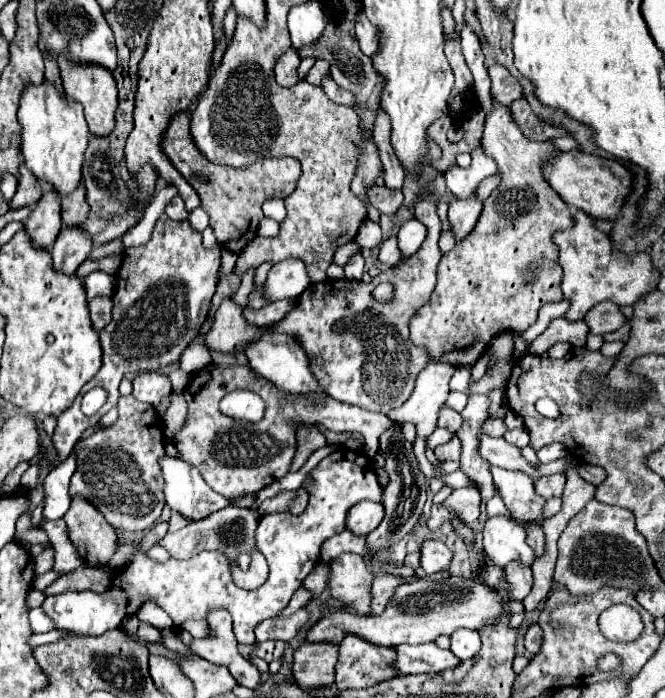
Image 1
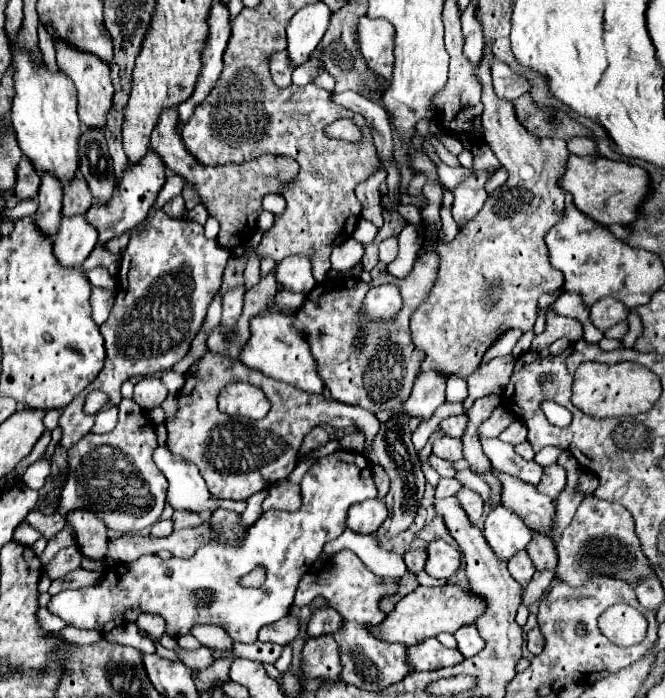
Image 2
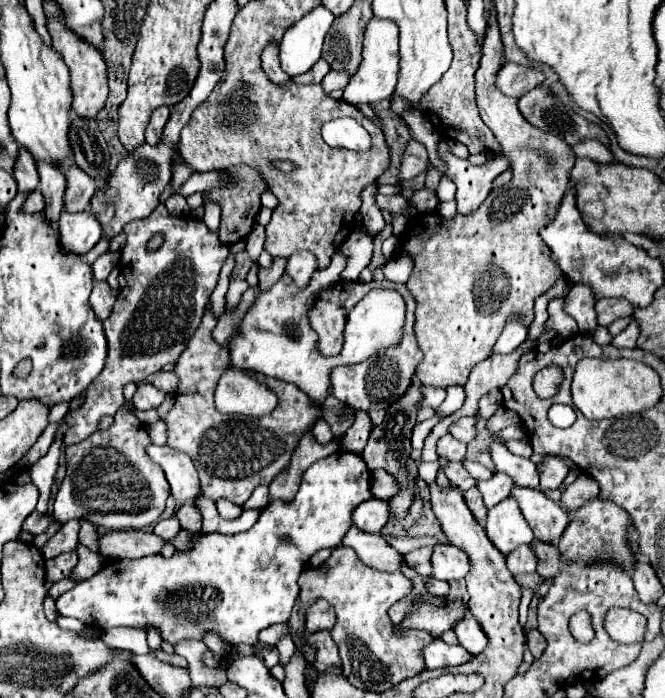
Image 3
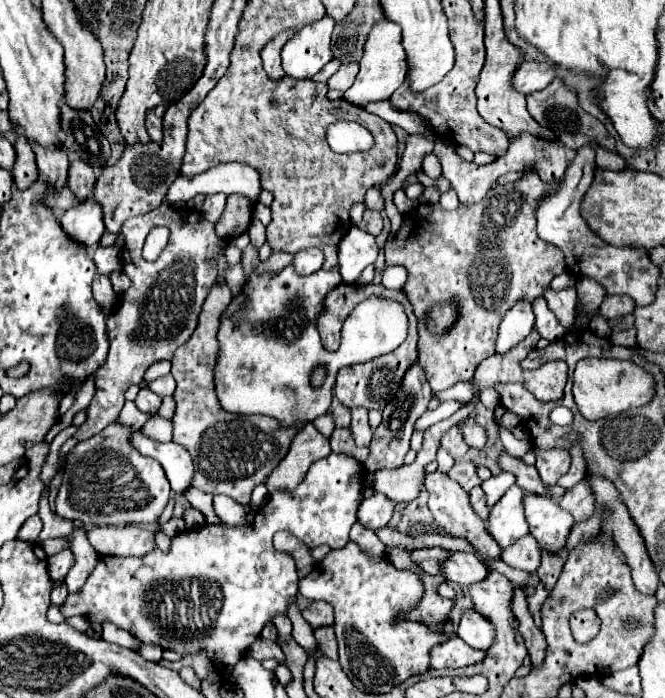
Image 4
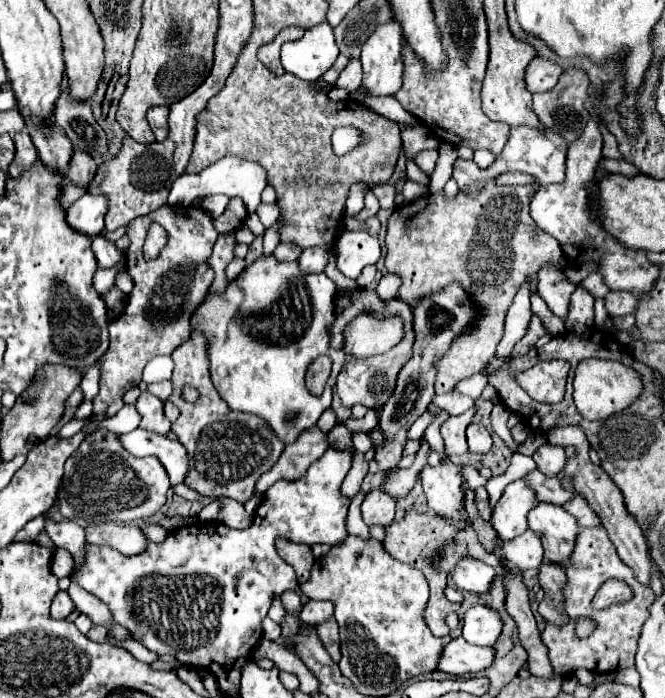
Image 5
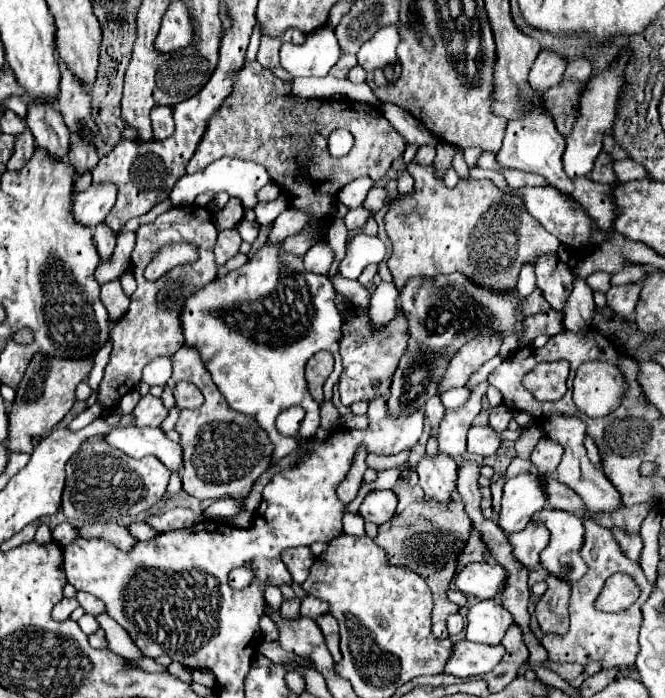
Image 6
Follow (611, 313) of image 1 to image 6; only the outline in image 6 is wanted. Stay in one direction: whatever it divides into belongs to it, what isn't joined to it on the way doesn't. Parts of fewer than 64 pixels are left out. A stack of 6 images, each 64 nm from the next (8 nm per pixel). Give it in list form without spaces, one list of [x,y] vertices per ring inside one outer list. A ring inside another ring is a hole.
[[[632,282],[632,284],[622,284],[622,286],[610,286],[610,290],[606,292],[606,300],[608,306],[614,312],[620,312],[622,316],[632,316],[634,308],[638,304],[638,296],[640,296],[642,284]]]

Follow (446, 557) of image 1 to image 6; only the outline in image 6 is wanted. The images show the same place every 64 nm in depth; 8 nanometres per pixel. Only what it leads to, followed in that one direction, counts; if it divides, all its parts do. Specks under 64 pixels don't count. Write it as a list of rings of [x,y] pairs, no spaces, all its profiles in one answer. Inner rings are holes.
[[[468,564],[456,574],[456,586],[466,596],[488,600],[502,594],[506,578],[508,574],[500,564]]]

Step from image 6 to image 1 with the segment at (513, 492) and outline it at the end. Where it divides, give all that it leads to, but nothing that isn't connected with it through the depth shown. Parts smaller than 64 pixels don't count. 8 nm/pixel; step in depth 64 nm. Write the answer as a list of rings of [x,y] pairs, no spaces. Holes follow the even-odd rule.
[[[492,516],[484,526],[484,550],[494,564],[506,566],[512,560],[534,562],[534,552],[526,544],[526,530],[520,522],[506,516]]]

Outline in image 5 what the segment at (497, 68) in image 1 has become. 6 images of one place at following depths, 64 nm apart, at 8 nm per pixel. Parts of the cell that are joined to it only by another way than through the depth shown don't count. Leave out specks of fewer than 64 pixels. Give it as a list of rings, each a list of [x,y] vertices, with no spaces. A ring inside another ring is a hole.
[[[536,56],[532,60],[532,64],[528,66],[528,72],[526,72],[528,90],[530,92],[546,92],[546,90],[556,86],[560,74],[562,74],[562,68],[558,64],[554,64],[548,58]]]

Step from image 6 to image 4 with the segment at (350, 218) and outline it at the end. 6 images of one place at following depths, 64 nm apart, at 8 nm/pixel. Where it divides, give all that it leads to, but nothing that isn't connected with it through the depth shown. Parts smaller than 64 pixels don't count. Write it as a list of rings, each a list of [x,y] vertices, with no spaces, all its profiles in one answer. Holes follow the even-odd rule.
[[[370,188],[364,196],[364,202],[366,202],[366,208],[370,208],[370,210],[382,210],[384,208],[384,200],[382,200],[378,188]]]

